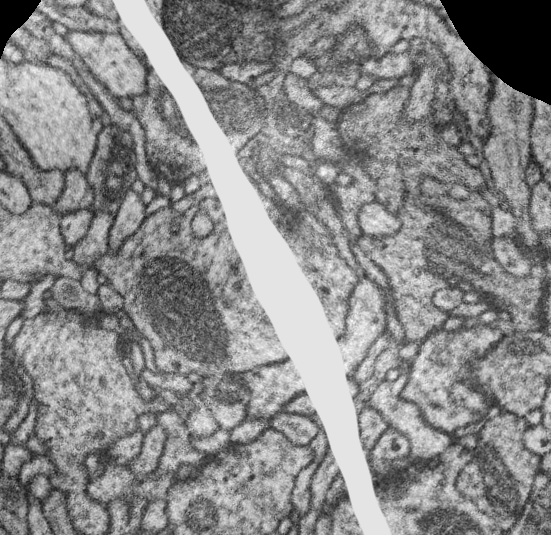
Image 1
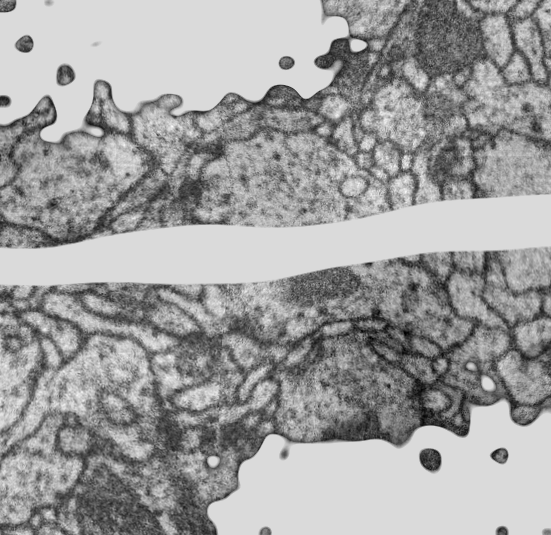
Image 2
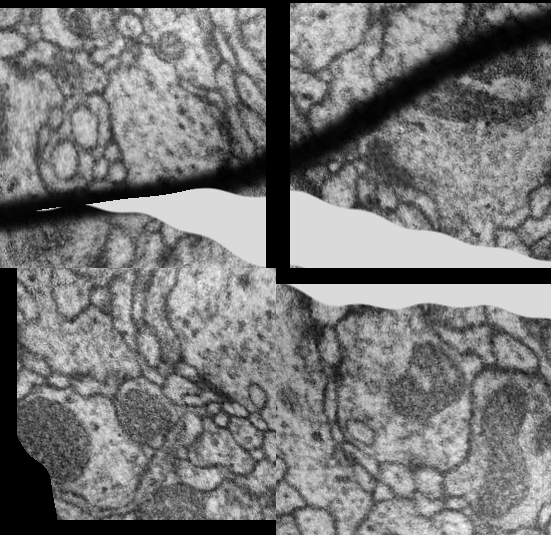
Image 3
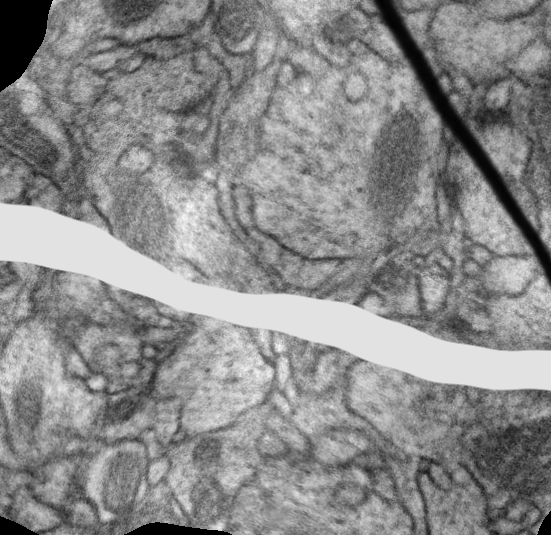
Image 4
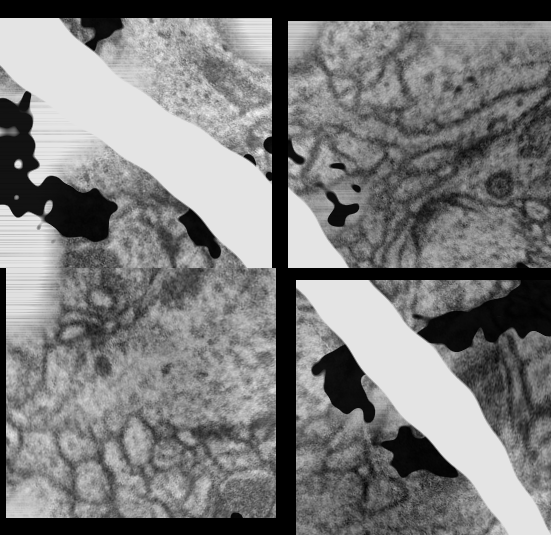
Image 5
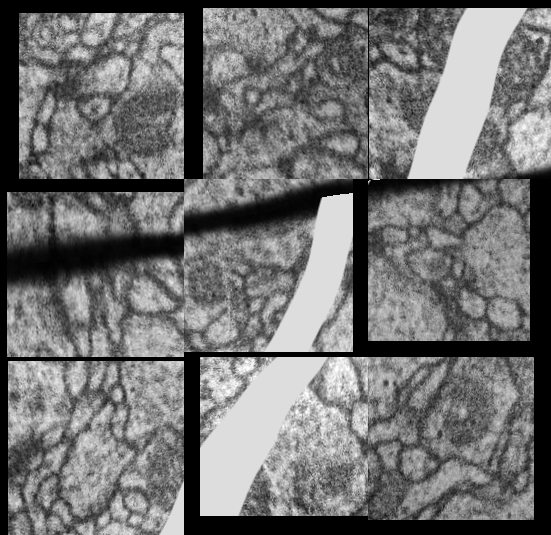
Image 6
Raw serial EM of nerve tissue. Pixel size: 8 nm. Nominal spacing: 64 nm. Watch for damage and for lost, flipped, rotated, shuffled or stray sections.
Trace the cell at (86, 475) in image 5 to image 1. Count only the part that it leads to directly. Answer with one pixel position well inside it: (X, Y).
(77, 194)

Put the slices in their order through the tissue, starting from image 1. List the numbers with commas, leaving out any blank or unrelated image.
1, 6, 4, 2, 3, 5

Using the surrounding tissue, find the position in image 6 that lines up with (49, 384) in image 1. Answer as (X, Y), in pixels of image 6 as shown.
(399, 366)

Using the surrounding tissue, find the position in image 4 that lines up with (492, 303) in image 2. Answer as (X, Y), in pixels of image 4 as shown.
(417, 4)

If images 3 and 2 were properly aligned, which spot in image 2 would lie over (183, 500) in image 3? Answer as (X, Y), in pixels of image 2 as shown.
(433, 52)

